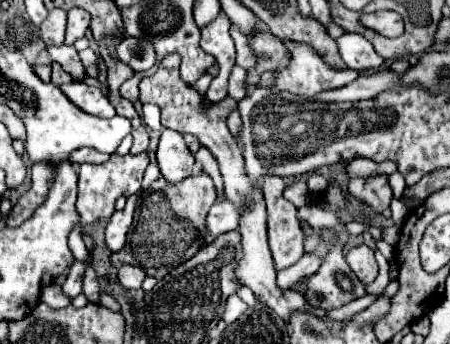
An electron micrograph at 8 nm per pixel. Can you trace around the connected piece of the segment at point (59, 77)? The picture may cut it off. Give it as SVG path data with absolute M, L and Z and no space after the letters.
M51 65L53 67L53 73L51 73L51 83L55 83L55 85L63 85L63 83L71 83L73 81L73 77L69 75L69 73L65 73L63 69L61 69L61 65Z

